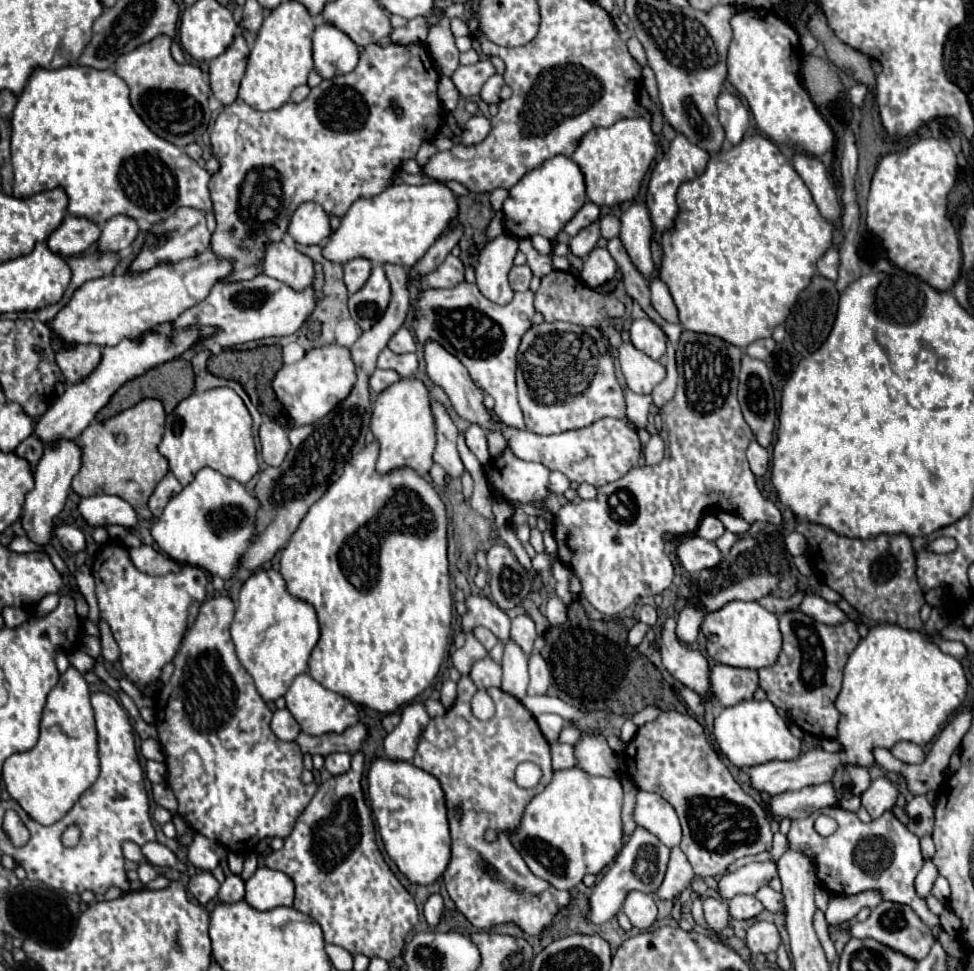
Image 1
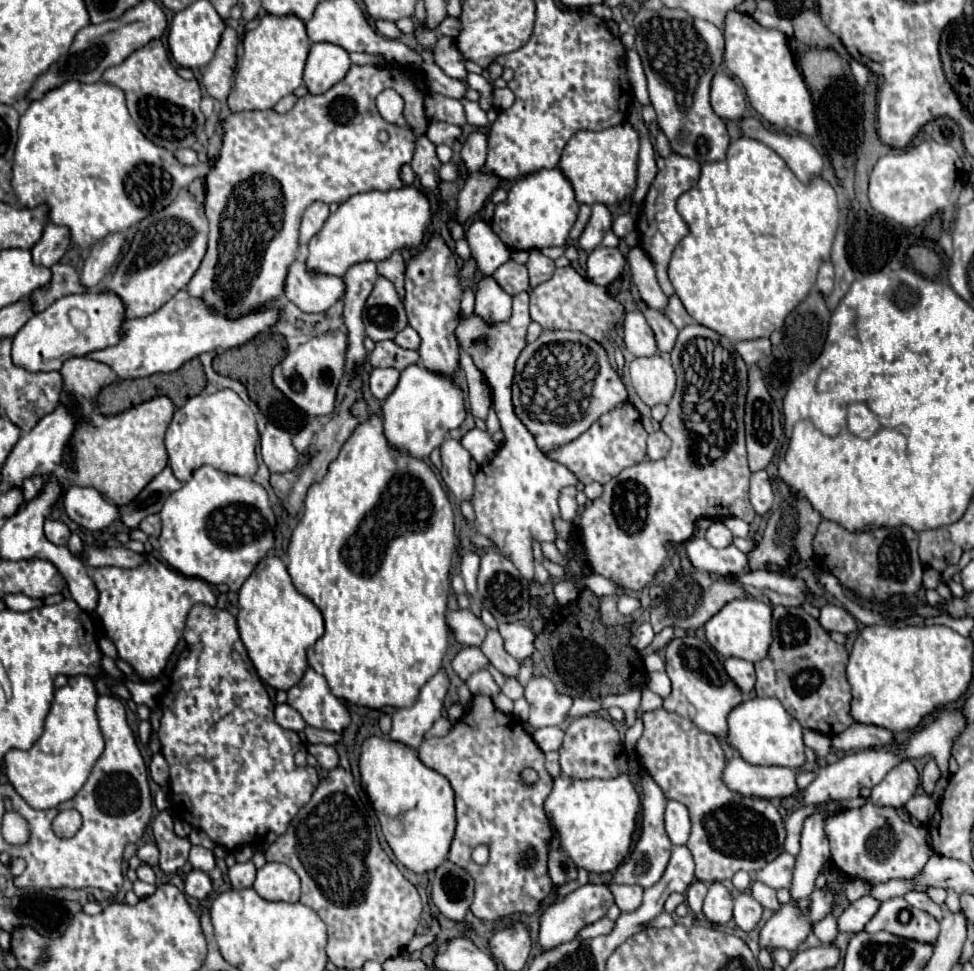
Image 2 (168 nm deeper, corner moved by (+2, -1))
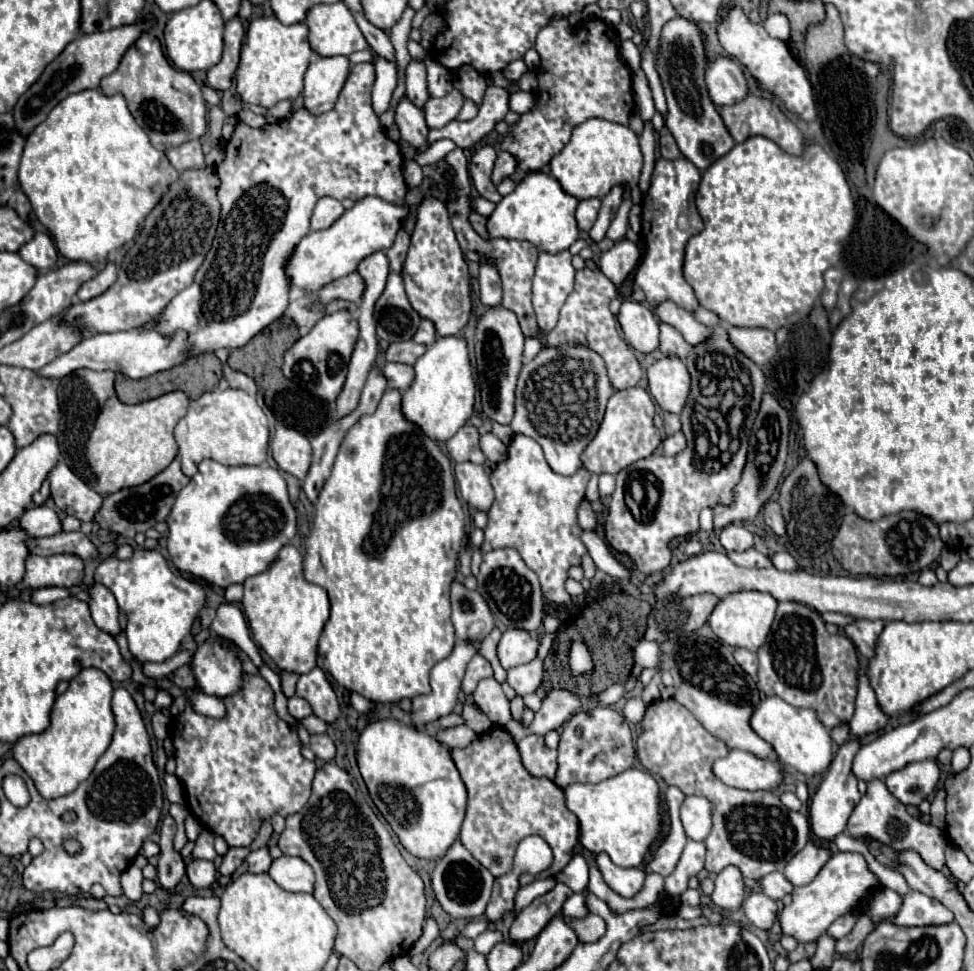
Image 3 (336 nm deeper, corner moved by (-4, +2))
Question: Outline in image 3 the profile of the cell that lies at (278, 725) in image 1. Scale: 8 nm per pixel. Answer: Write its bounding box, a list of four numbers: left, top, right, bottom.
[289,696,313,720]

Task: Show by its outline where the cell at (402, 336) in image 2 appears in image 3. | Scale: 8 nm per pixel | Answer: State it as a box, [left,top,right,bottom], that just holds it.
[413,320,437,346]

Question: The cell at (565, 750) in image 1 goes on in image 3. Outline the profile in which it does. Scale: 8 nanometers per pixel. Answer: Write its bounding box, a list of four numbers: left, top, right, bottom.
[519,736,557,778]

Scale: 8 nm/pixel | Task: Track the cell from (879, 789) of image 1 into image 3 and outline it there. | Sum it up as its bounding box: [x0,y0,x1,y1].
[885,760,941,806]

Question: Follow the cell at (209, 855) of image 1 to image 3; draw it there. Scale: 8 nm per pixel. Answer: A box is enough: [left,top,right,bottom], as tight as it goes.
[193,828,217,860]

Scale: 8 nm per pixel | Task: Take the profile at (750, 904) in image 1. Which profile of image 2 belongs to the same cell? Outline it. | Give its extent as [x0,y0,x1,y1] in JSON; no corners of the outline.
[733,893,763,931]

